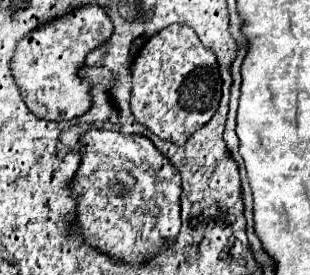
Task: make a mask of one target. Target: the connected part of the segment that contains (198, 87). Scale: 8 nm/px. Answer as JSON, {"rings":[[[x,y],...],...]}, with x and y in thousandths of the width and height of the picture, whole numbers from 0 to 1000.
{"rings":[[[552,87],[494,124],[442,196],[423,255],[423,407],[500,495],[597,524],[623,480],[661,458],[706,393],[713,269],[694,196],[661,175],[623,102]]]}

